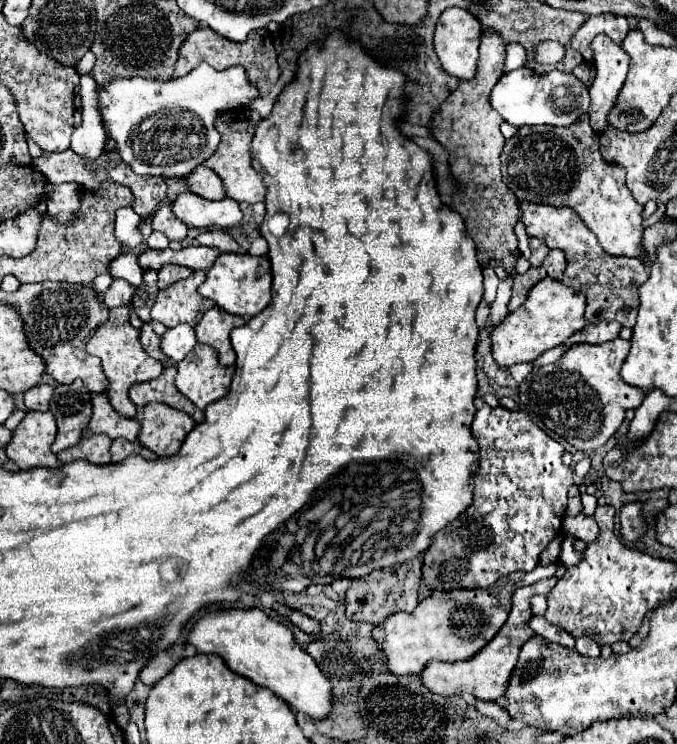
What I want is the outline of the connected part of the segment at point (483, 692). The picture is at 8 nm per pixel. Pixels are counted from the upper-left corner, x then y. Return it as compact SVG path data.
M544 579L538 581L534 585L528 587L520 587L514 597L512 597L512 611L508 621L502 625L502 629L496 633L496 637L482 649L478 651L472 659L468 661L454 661L454 663L444 663L444 661L432 661L430 665L426 665L426 671L420 673L424 685L440 695L462 695L462 693L470 693L476 699L482 701L496 701L500 697L506 695L506 683L510 681L510 675L518 663L518 653L522 649L522 645L534 637L534 631L530 631L528 621L532 617L532 609L530 609L530 599L538 593L548 595L552 591L552 587L556 585L556 579Z

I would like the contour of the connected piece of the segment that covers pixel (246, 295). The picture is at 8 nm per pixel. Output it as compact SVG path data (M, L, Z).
M222 253L216 257L212 269L206 273L206 281L198 287L198 293L212 299L218 307L232 315L252 319L270 303L272 273L270 261L266 257L252 257L248 253Z

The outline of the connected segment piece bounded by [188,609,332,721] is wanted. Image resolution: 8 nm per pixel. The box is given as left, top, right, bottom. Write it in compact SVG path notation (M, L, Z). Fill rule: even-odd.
M230 609L210 613L194 625L192 633L188 635L188 643L200 653L220 655L234 673L258 683L260 687L268 687L290 703L294 711L304 713L308 719L322 721L332 715L330 679L326 679L316 661L298 647L292 631L286 625L270 619L264 611Z

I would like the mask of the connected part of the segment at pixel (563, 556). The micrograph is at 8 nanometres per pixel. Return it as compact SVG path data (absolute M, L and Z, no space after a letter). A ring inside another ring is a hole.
M566 535L564 541L562 541L562 547L560 547L558 561L560 561L564 567L570 567L570 565L578 563L580 559L582 559L582 555L574 551L574 537L572 537L572 535Z

